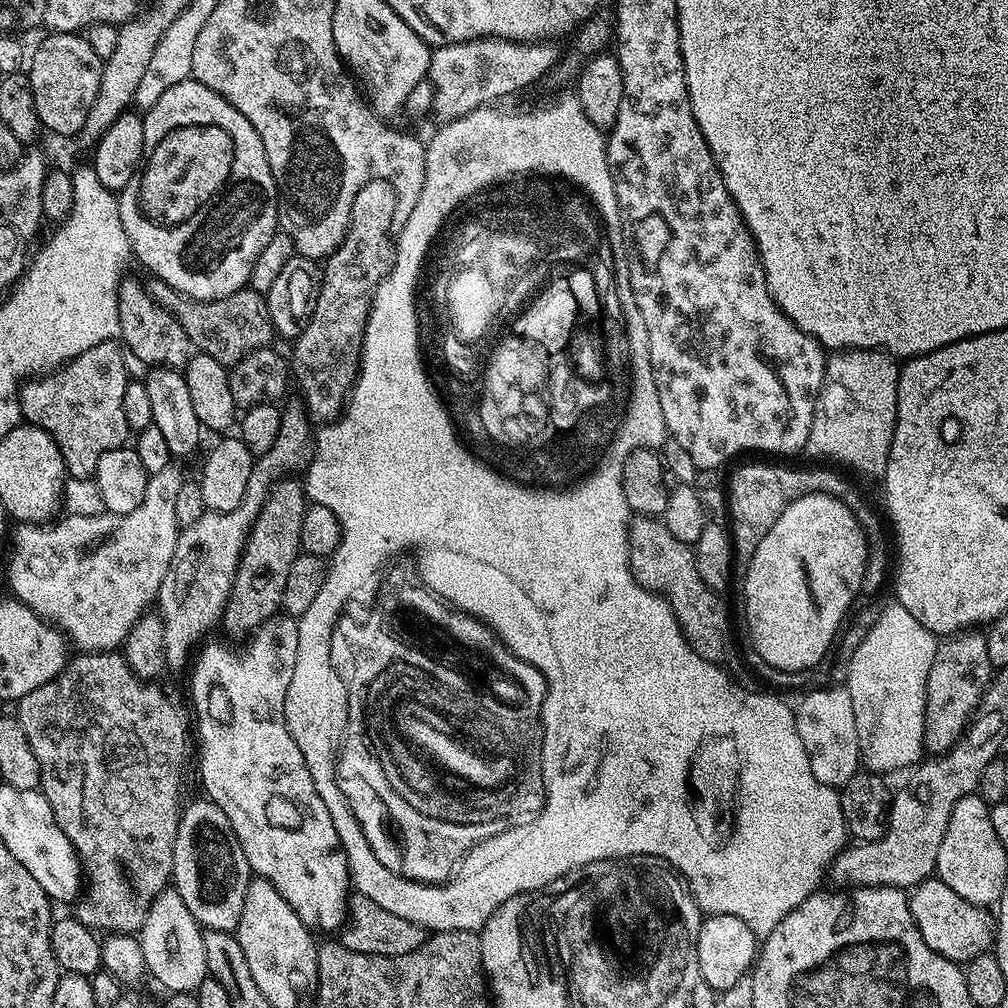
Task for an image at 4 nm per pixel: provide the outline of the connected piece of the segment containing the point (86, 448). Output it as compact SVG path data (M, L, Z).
M107 340L98 346L90 346L90 350L78 354L67 364L39 378L25 379L20 385L20 411L23 419L46 430L46 434L54 438L64 459L64 471L69 477L95 477L98 458L129 443L130 429L126 422L126 414L122 410L122 394L126 394L126 386L130 379L128 368L124 365L124 356L126 357L125 349L117 341Z

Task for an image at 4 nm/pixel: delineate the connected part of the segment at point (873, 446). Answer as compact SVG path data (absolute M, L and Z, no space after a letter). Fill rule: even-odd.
M840 350L827 357L824 385L816 399L807 455L837 460L845 469L883 477L896 425L901 365L879 350Z

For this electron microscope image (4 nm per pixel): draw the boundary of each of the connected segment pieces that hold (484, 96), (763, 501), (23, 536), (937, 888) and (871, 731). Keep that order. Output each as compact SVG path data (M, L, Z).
M485 36L482 40L463 40L457 44L442 44L431 49L431 56L429 58L429 68L427 79L431 81L433 86L433 106L431 115L433 117L437 116L440 122L447 122L449 120L457 120L462 118L466 114L470 114L474 110L479 108L487 108L489 106L495 105L503 96L512 96L515 92L520 92L523 88L528 88L531 84L536 83L550 68L554 67L556 64L556 59L559 58L560 52L555 48L555 43L552 42L525 42L522 40L499 40L496 36Z
M776 462L780 464L744 464L732 477L728 480L728 488L726 484L726 508L728 504L728 516L732 519L730 523L730 531L732 534L732 551L734 553L734 568L737 573L743 574L748 569L750 558L754 558L754 550L758 550L758 542L762 542L762 538L766 538L766 534L770 531L770 526L774 526L774 522L778 522L778 518L782 518L782 510L786 510L786 506L790 506L790 502L794 502L798 498L802 498L806 494L830 494L834 498L838 498L846 506L850 506L850 510L854 514L854 518L858 518L858 522L862 526L862 530L868 539L868 568L864 572L864 588L880 588L884 584L884 571L890 568L890 544L884 541L884 528L880 525L880 516L872 509L872 504L843 476L845 473L831 472L828 468L787 468L787 463Z
M169 466L161 472L151 473L148 478L148 493L142 502L142 506L138 506L138 510L130 510L130 514L122 514L121 516L101 514L92 517L68 514L64 516L65 520L56 518L51 522L42 524L17 523L10 532L12 549L8 552L8 584L12 587L9 588L11 595L24 603L27 608L33 608L45 620L55 624L75 647L76 644L80 647L77 649L84 652L110 652L119 649L123 645L124 639L130 634L130 630L136 625L136 619L149 611L148 603L151 605L155 601L162 586L162 578L170 566L170 558L174 558L174 546L178 535L178 525L174 518L174 502L178 495L178 489L184 485L185 479L185 473L180 473L176 466Z
M938 878L923 880L911 889L908 905L922 938L926 938L926 946L947 960L967 962L993 947L996 939L993 913L983 904L966 902L966 898L954 894L954 890Z
M889 602L860 640L848 660L846 687L858 722L862 764L867 771L889 774L921 763L925 755L924 715L927 682L934 662L937 637L906 606Z

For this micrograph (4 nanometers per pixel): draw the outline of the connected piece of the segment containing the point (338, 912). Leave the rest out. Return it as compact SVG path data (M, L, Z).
M277 614L272 619L264 621L243 646L232 646L236 648L227 648L224 644L207 644L205 643L195 653L194 659L191 661L192 681L188 684L189 690L192 691L192 708L196 711L196 732L200 735L200 780L204 783L203 795L207 799L213 800L222 810L222 814L226 814L226 818L230 818L230 826L246 854L253 873L261 880L270 881L278 890L278 894L282 894L282 898L286 898L286 902L290 902L290 910L294 910L294 914L298 914L298 918L302 918L302 922L309 930L315 930L317 933L319 933L318 931L333 931L332 933L335 933L344 927L348 911L350 873L346 854L340 848L338 830L334 830L330 810L326 810L326 802L322 802L321 785L314 780L312 770L306 766L304 752L298 750L298 742L290 734L284 717L286 690L290 690L290 677L294 674L294 661L298 659L298 626L296 620L287 614Z

